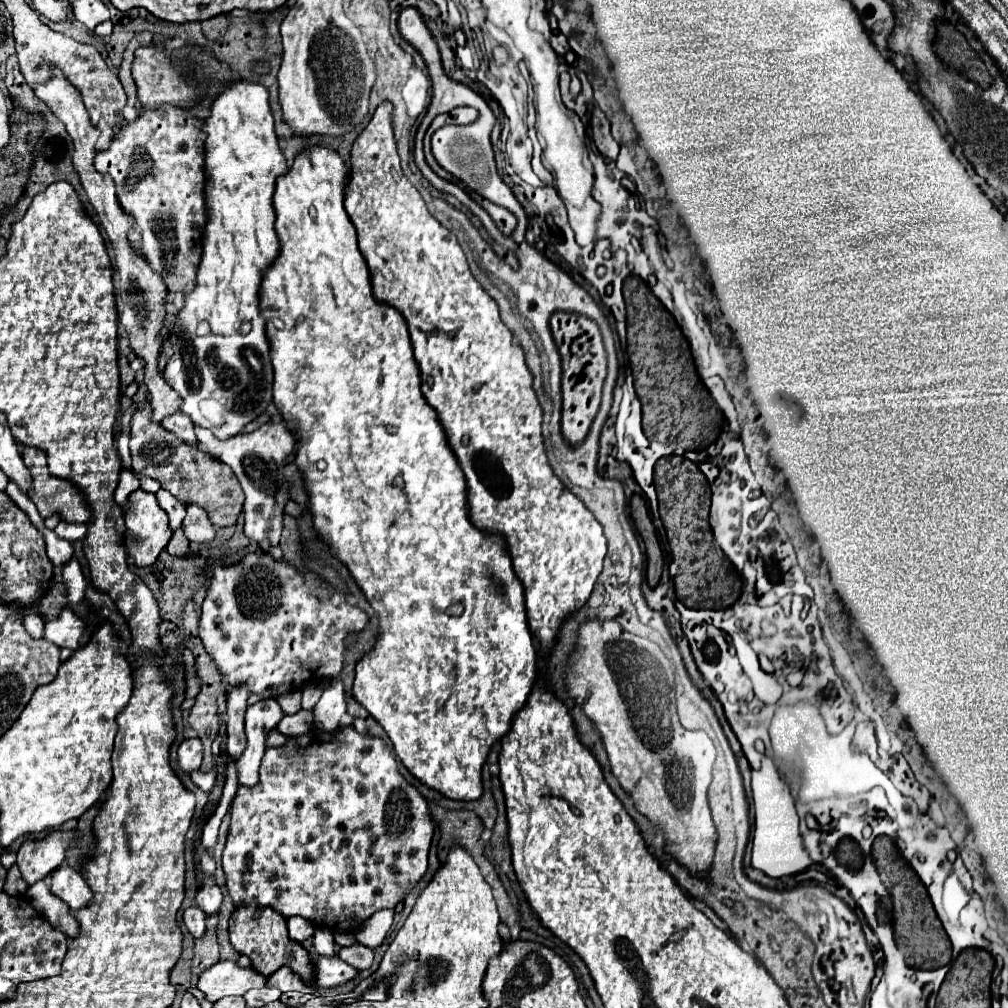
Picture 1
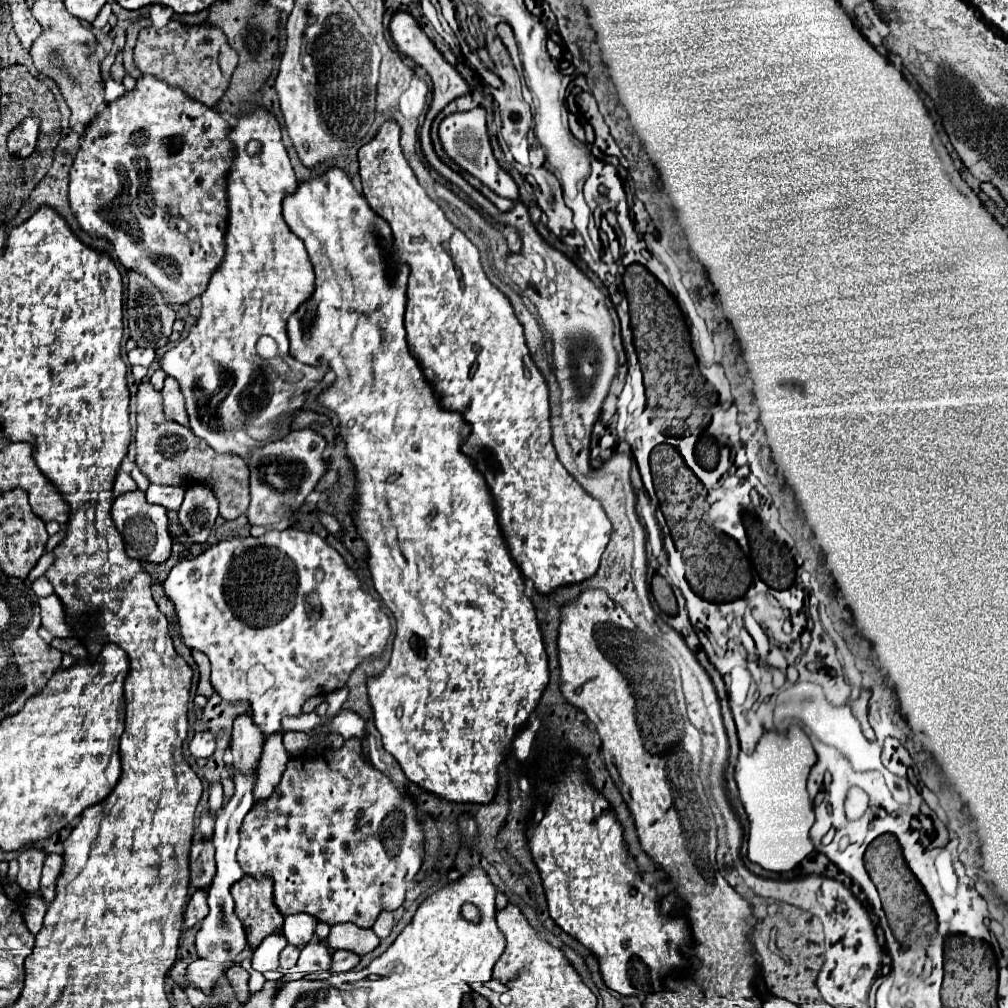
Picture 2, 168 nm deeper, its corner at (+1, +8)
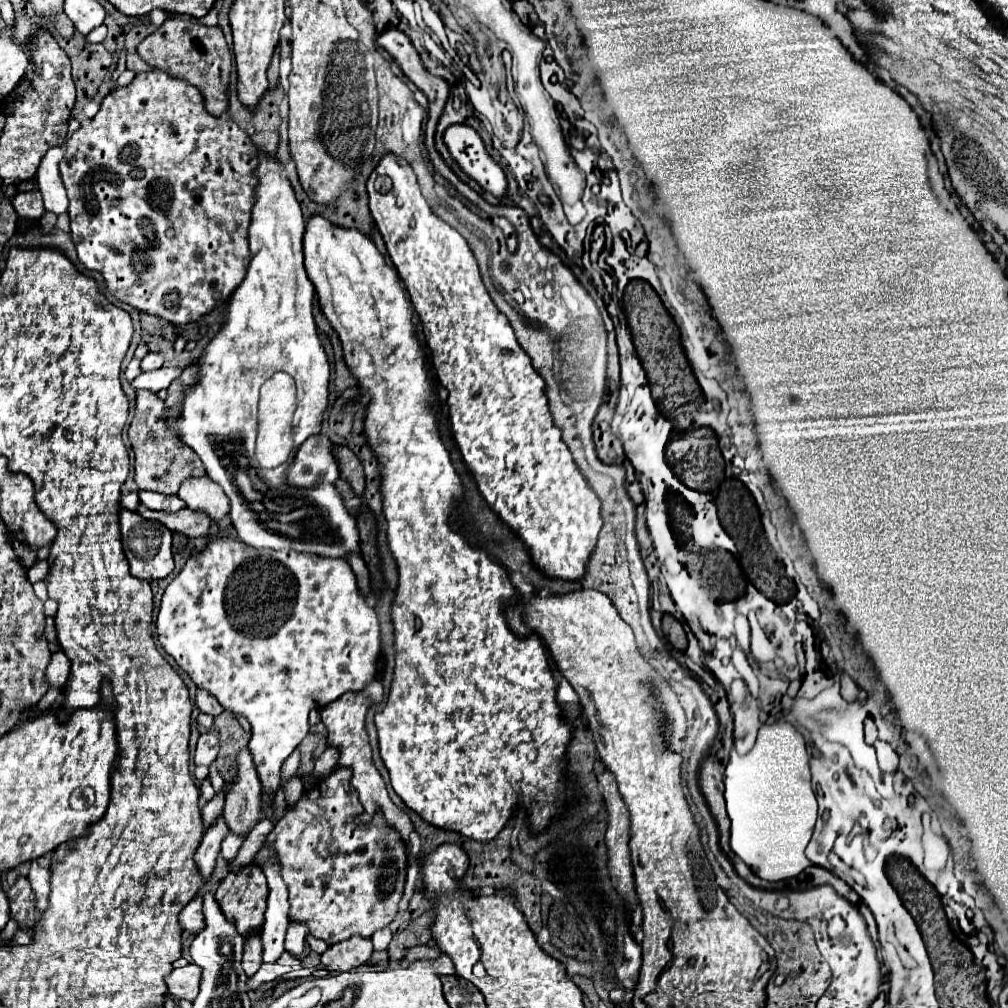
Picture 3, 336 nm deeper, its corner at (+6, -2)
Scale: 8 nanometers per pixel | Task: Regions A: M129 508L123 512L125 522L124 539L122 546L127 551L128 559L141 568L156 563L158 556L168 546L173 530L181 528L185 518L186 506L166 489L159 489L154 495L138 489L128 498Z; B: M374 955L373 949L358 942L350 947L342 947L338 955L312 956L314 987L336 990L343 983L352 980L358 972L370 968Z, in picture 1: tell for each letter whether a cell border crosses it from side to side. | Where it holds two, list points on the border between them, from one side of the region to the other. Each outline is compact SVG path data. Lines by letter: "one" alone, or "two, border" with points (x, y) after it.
A: two, border (155, 495), (154, 498), (167, 515), (168, 524), (172, 530)
B: two, border (336, 955), (348, 962), (359, 971)

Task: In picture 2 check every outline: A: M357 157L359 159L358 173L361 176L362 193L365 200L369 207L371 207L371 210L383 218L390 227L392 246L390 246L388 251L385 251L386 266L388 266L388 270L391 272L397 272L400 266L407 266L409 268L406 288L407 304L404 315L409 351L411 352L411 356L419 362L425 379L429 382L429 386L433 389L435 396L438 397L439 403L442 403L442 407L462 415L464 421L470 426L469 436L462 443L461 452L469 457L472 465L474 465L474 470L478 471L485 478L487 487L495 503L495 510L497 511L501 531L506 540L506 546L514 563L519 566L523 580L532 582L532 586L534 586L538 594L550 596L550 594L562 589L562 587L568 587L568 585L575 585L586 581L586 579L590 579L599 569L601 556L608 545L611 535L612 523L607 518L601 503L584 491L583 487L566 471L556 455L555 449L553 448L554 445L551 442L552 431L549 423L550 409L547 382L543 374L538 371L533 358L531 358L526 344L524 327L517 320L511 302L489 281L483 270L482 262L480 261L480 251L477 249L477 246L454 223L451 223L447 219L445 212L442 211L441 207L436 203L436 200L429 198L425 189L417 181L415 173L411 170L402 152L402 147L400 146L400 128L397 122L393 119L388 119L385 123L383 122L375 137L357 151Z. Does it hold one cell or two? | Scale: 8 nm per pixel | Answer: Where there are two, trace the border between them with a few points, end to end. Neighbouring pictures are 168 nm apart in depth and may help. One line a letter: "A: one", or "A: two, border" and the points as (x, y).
A: one

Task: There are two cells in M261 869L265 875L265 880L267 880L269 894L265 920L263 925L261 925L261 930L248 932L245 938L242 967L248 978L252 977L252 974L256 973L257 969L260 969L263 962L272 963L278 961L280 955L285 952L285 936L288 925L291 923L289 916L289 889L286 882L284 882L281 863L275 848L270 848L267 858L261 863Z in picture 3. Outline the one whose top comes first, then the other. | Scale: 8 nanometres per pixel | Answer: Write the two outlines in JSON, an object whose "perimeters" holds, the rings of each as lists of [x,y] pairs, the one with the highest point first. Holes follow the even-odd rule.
{"perimeters":[[[[270,848],[267,858],[261,863],[261,869],[268,885],[267,909],[261,925],[263,943],[263,962],[277,962],[285,952],[285,936],[291,923],[289,911],[289,889],[281,873],[281,863],[275,851]]],[[[261,930],[248,932],[243,946],[242,967],[248,978],[260,969],[263,963],[263,943],[261,942]]]]}

